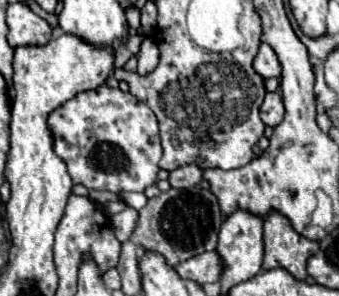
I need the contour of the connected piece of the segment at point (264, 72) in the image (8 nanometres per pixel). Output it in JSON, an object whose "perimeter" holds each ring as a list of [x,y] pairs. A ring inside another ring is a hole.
{"perimeter":[[[268,43],[260,45],[260,51],[258,51],[256,59],[254,59],[254,69],[264,79],[268,79],[268,77],[280,77],[280,61],[278,61],[274,49]]]}

